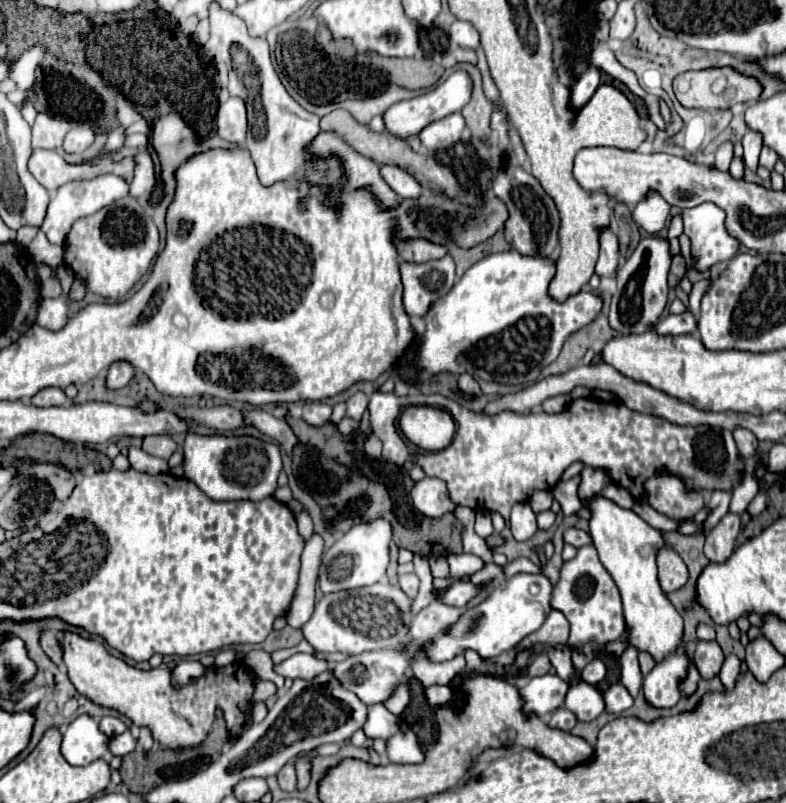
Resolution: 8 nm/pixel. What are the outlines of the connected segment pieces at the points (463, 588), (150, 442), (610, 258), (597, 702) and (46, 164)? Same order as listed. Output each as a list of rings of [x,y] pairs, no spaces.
[[[457,581],[457,583],[453,583],[443,595],[439,595],[439,601],[445,603],[445,605],[451,605],[451,607],[463,607],[463,605],[465,605],[467,601],[471,601],[479,591],[481,591],[479,585]]]
[[[165,435],[165,437],[147,437],[147,439],[145,439],[145,445],[147,445],[149,453],[161,455],[163,459],[167,459],[167,457],[177,449],[177,445],[175,445],[167,435]]]
[[[605,227],[605,231],[601,231],[601,239],[599,239],[599,261],[595,267],[595,273],[599,277],[613,277],[615,269],[617,269],[617,235],[613,231],[613,227]]]
[[[581,681],[579,685],[569,689],[565,707],[571,709],[579,721],[593,721],[605,711],[605,699],[597,687]]]
[[[35,149],[29,157],[29,171],[45,189],[53,191],[69,181],[93,179],[103,173],[115,173],[115,175],[121,175],[127,181],[131,181],[133,179],[133,161],[131,161],[131,157],[127,157],[123,163],[111,163],[105,157],[99,161],[99,165],[89,165],[89,163],[71,165],[71,163],[65,163],[57,151]]]

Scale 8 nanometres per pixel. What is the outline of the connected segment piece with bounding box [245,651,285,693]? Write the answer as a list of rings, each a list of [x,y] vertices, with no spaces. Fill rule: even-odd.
[[[249,651],[247,657],[245,657],[245,663],[247,663],[251,669],[255,669],[255,671],[261,675],[261,679],[273,681],[273,683],[277,685],[277,691],[281,691],[281,693],[285,691],[285,677],[283,677],[283,675],[277,675],[277,673],[273,671],[271,653],[267,653],[267,651]]]

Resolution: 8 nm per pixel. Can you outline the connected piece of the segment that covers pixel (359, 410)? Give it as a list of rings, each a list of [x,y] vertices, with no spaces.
[[[357,391],[355,395],[351,395],[349,401],[347,401],[347,415],[349,415],[351,419],[359,421],[359,419],[363,417],[365,409],[367,409],[367,401],[369,401],[367,395],[361,393],[361,391]]]

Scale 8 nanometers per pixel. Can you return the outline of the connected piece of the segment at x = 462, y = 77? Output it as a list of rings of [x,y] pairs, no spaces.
[[[455,71],[453,75],[449,75],[441,85],[437,85],[429,93],[417,95],[417,97],[407,99],[407,101],[399,101],[393,107],[389,107],[387,113],[385,113],[385,127],[387,127],[389,133],[393,133],[393,135],[397,135],[401,139],[407,139],[409,135],[419,133],[425,125],[429,125],[429,123],[433,123],[437,119],[443,119],[443,117],[447,117],[451,113],[461,111],[471,101],[471,93],[473,93],[471,75],[467,71]]]

